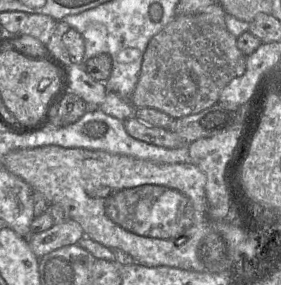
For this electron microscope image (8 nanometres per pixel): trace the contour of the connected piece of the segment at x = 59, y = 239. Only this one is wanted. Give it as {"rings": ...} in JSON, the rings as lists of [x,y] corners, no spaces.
{"rings":[[[69,219],[65,223],[54,224],[50,229],[31,234],[28,244],[39,259],[44,255],[68,245],[75,245],[84,236],[84,231],[79,223]]]}

